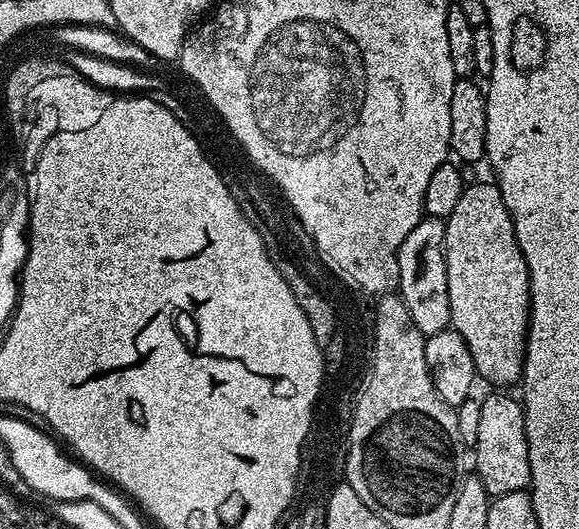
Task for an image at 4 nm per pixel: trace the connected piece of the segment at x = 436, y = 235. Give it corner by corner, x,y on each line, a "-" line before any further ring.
422,217
407,240
397,250
399,264
399,280
397,290
407,308
411,312
411,320
423,335
443,332
450,329
451,300
447,292
447,264
445,263
445,219

